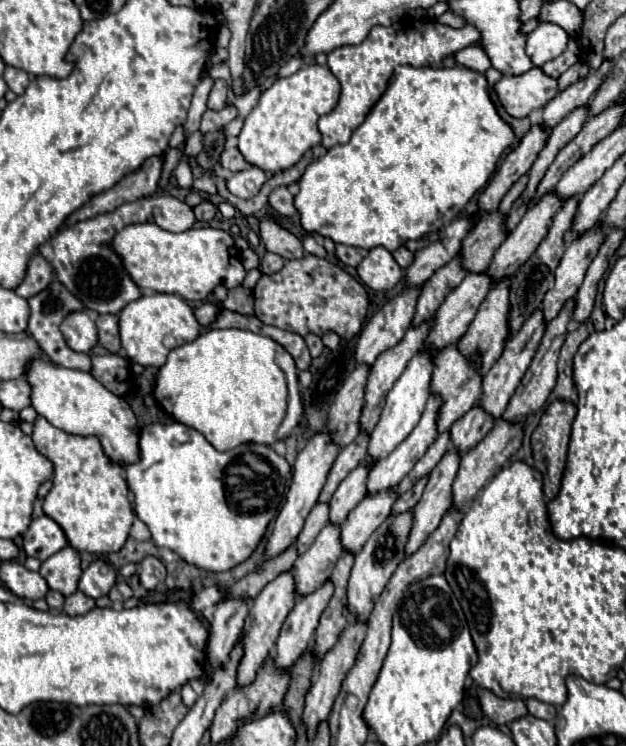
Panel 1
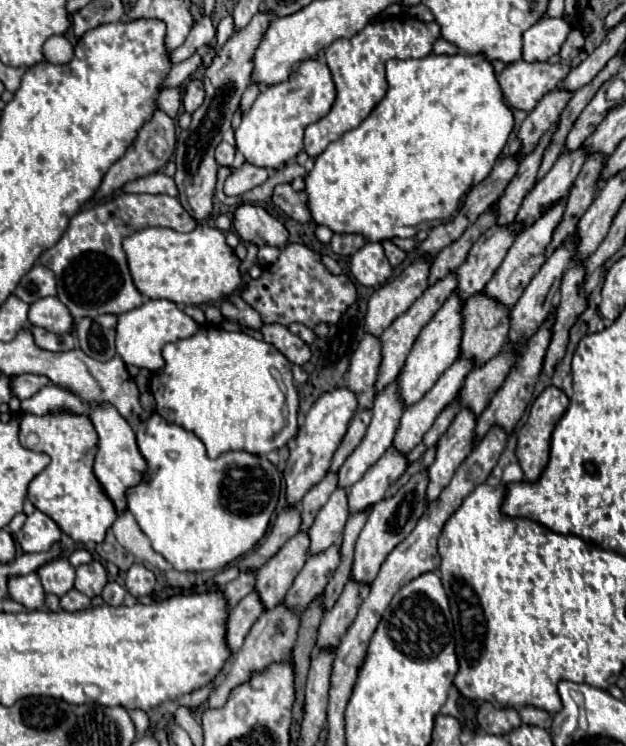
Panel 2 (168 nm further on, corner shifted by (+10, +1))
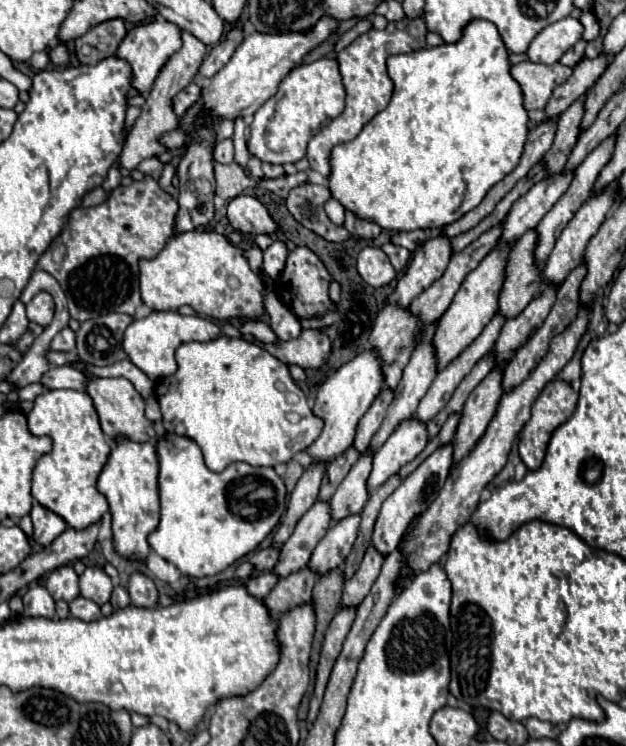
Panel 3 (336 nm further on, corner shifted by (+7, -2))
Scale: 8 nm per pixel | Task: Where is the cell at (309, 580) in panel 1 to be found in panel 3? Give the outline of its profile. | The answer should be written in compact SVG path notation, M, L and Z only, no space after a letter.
M367 450L359 456L359 460L353 464L345 480L339 484L337 492L329 502L333 520L339 520L339 518L345 518L347 514L355 514L363 510L363 506L369 500L367 478L371 474L371 464L373 464L373 452Z

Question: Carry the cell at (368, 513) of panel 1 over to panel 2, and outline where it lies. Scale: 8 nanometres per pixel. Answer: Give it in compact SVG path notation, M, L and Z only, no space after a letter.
M390 447L382 459L372 465L366 475L348 489L348 509L350 515L362 513L384 499L386 489L396 483L406 471L406 457L402 457L394 447Z

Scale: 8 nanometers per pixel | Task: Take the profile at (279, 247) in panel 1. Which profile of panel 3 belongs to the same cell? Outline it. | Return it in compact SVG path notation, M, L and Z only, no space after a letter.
M235 196L227 206L227 218L235 230L245 234L273 234L277 230L267 208L253 196Z

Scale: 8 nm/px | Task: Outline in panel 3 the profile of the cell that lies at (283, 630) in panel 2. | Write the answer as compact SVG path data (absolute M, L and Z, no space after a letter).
M309 566L285 578L279 578L279 582L273 586L269 596L265 598L265 604L271 610L271 614L277 618L279 614L283 614L283 610L287 610L287 606L295 606L295 602L311 600L311 590L317 578L319 574Z

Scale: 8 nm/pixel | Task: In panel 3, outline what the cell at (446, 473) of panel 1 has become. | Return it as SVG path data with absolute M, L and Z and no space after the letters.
M497 364L483 382L469 394L465 406L463 406L463 418L457 426L457 434L453 438L455 444L455 456L453 462L459 462L463 454L471 452L471 446L483 436L487 430L491 418L495 416L497 404L503 396L503 364Z

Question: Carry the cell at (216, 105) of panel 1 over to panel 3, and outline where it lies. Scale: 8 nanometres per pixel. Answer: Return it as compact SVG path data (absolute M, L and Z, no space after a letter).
M191 82L189 86L185 86L185 90L181 90L179 94L173 96L173 112L177 116L183 116L185 110L199 100L199 94L201 94L201 86L199 84Z

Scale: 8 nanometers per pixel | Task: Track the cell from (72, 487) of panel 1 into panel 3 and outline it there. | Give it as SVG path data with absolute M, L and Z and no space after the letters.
M45 390L35 398L27 422L35 436L47 434L53 438L53 450L43 454L33 470L33 498L77 530L101 520L109 506L97 490L97 478L107 464L111 442L99 426L91 396L83 390Z

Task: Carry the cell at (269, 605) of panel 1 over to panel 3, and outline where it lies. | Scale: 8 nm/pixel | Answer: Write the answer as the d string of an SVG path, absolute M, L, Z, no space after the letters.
M317 500L297 522L291 538L283 544L283 554L279 556L279 562L275 566L281 578L291 574L291 570L299 570L299 566L307 566L311 552L315 550L317 542L325 536L329 526L331 526L329 502Z

